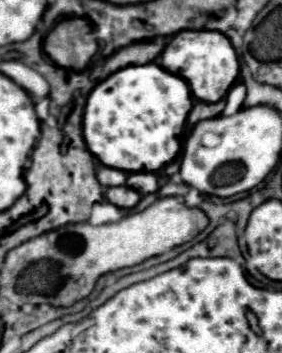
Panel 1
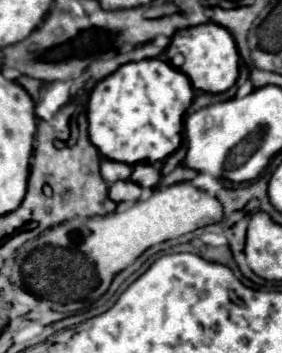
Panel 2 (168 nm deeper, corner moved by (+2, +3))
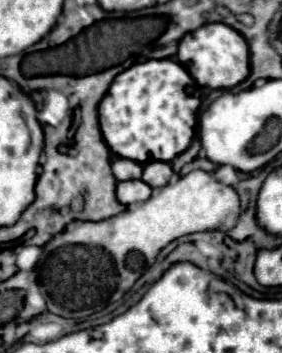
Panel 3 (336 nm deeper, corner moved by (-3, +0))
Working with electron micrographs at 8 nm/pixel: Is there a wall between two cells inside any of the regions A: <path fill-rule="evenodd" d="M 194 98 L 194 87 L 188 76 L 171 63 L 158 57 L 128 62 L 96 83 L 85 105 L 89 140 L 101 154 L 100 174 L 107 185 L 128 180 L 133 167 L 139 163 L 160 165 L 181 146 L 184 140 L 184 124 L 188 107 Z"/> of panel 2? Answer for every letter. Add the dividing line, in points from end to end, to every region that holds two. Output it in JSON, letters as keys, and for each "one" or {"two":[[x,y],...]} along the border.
{"A":{"two":[[102,158],[104,156],[133,166]]}}

